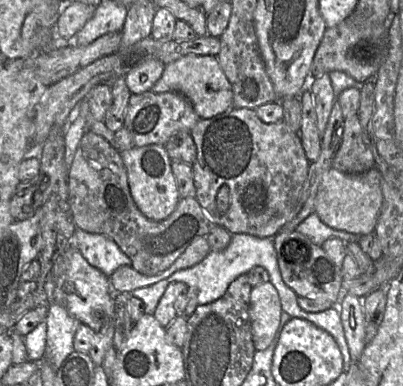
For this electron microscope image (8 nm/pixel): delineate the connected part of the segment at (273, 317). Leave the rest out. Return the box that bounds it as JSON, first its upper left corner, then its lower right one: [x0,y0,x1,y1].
[249,282,283,350]

